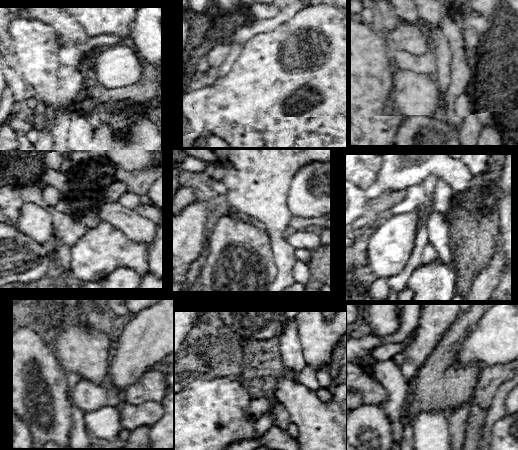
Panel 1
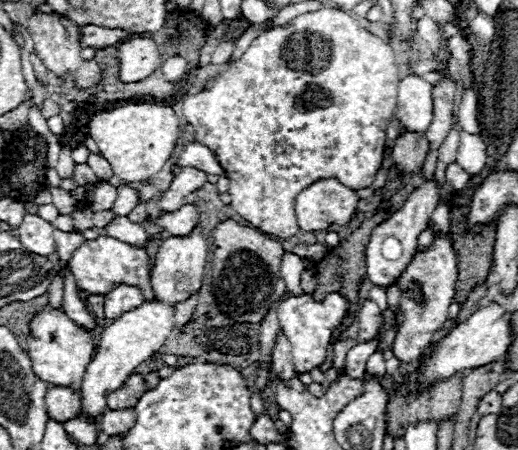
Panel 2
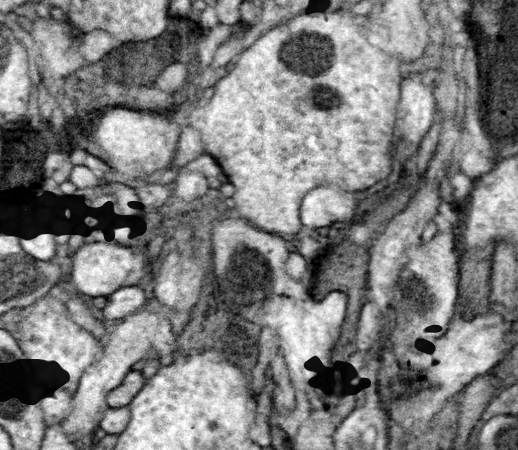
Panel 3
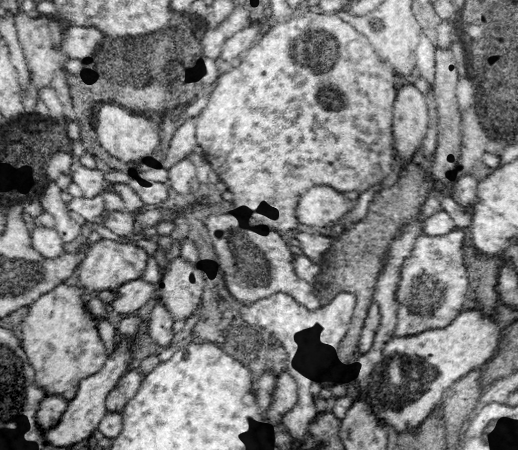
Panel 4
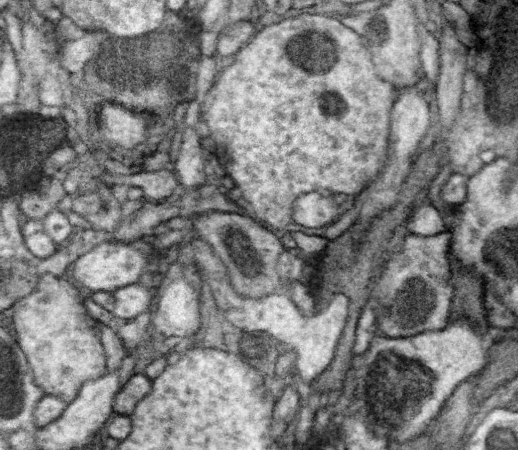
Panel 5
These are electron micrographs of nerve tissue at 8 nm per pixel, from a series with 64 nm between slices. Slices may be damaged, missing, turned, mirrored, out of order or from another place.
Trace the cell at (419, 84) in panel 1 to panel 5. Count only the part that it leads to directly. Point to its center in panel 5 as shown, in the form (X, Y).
(410, 122)

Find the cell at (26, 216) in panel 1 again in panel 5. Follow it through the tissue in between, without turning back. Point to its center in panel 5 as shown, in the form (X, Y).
(41, 245)

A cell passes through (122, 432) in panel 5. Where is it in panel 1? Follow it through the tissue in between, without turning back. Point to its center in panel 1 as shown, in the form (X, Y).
(131, 416)

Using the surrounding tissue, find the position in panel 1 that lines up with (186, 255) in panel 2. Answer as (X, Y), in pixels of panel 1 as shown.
(180, 244)

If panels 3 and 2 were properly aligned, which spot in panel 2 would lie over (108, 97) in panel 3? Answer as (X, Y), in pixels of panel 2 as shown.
(105, 93)

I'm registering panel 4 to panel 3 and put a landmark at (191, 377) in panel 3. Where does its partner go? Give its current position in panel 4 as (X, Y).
(187, 373)

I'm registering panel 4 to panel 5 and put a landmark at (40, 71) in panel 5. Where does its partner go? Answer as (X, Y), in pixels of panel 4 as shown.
(35, 67)

